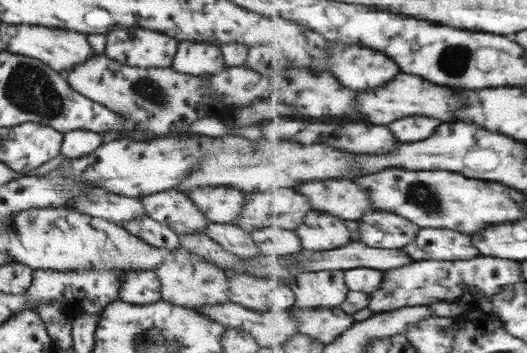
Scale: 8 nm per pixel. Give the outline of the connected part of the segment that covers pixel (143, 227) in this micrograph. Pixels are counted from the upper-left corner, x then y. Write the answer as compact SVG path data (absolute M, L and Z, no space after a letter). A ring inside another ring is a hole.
M146 214L122 221L119 225L152 247L166 249L167 251L179 247L178 237L175 232L172 232L166 225L152 220Z

